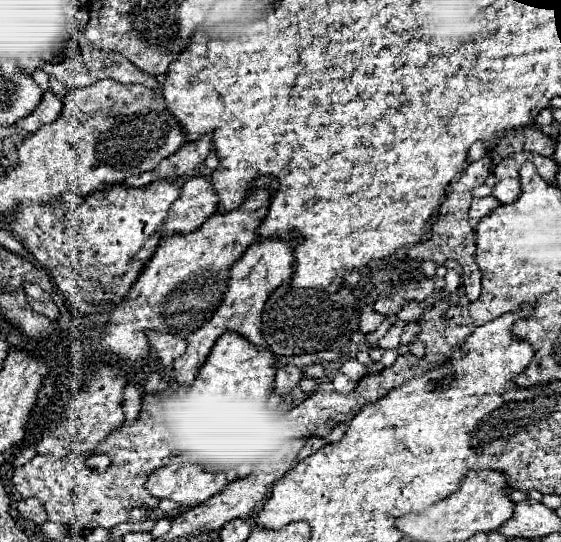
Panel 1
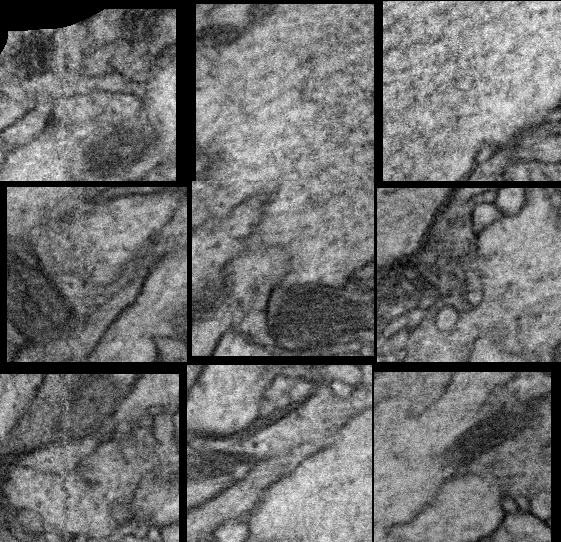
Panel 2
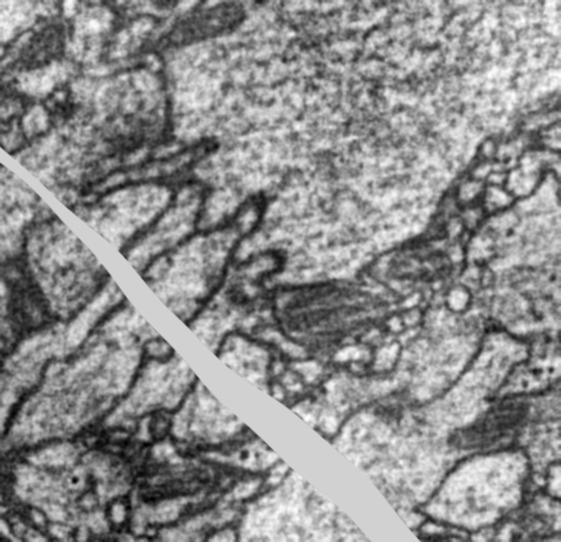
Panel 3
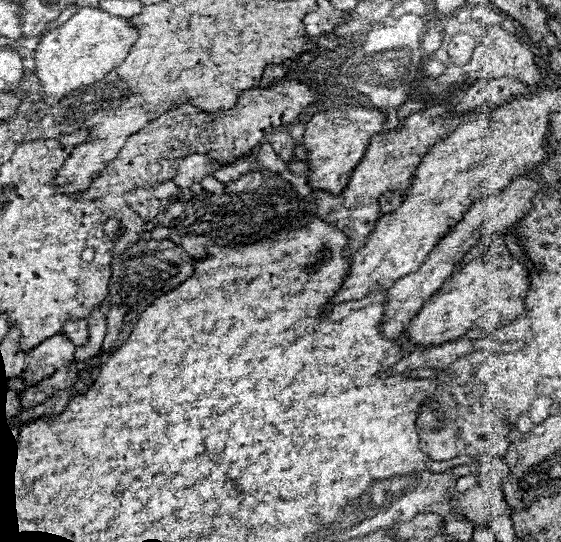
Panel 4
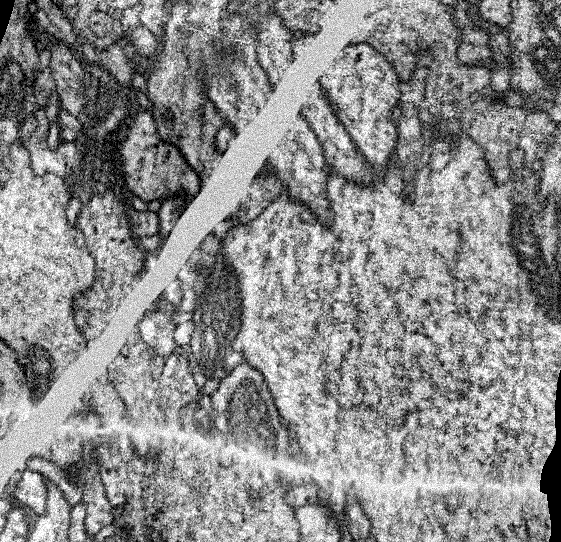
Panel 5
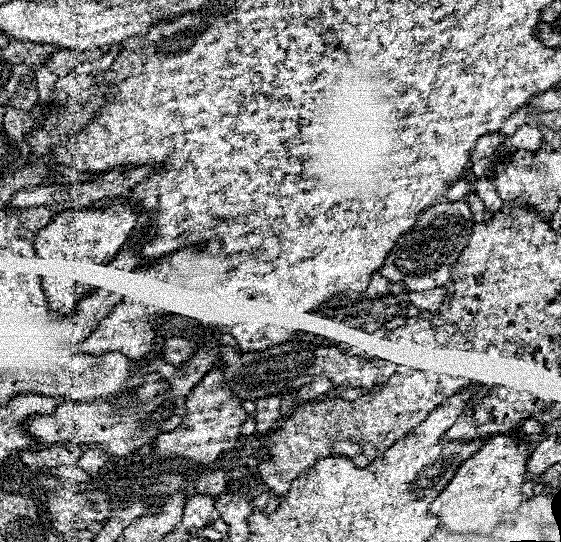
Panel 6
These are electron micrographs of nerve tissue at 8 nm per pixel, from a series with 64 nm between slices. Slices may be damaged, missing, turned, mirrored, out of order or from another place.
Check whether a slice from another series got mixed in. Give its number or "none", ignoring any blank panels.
none

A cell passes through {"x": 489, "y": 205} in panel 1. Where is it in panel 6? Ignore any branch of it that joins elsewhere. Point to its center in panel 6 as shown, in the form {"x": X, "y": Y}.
{"x": 485, "y": 188}

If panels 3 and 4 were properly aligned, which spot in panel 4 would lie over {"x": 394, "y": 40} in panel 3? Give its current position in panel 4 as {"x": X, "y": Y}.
{"x": 180, "y": 495}

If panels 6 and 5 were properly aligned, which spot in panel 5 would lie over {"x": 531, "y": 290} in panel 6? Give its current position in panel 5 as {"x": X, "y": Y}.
{"x": 198, "y": 509}

